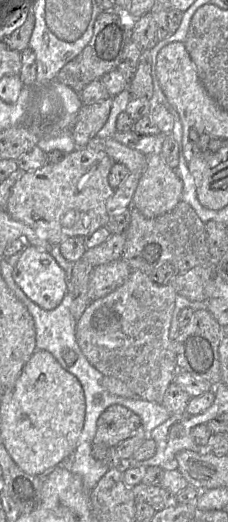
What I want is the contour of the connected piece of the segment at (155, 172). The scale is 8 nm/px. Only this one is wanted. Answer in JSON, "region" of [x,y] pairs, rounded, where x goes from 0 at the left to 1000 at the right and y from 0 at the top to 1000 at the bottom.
{"region":[[[702,291],[645,299],[645,318],[618,335],[579,381],[579,398],[596,398],[640,418],[684,418],[759,402],[798,383],[803,351],[768,326],[724,312]]]}

